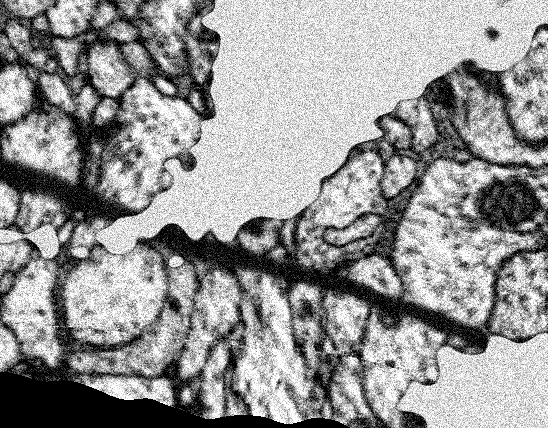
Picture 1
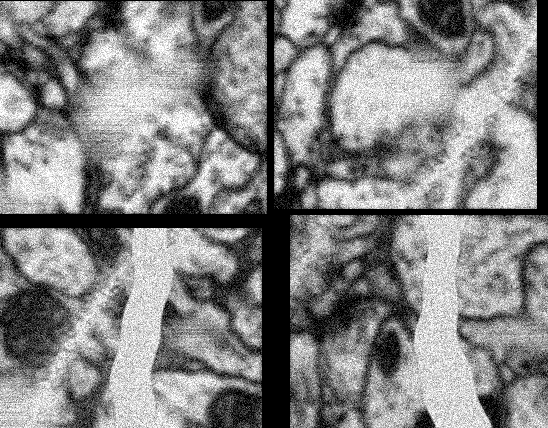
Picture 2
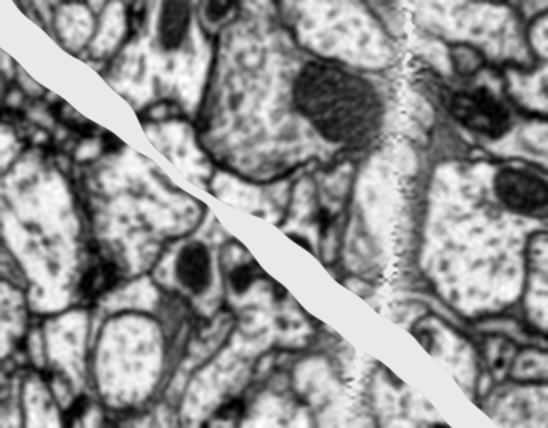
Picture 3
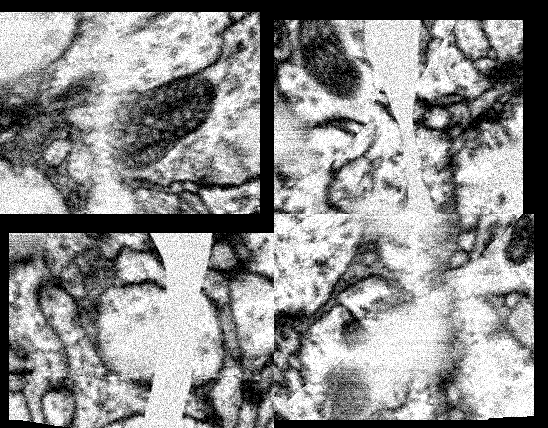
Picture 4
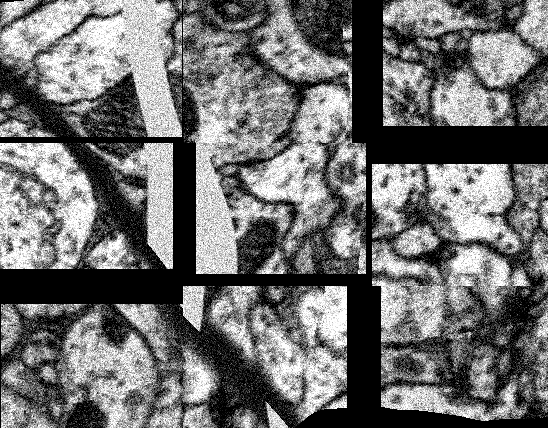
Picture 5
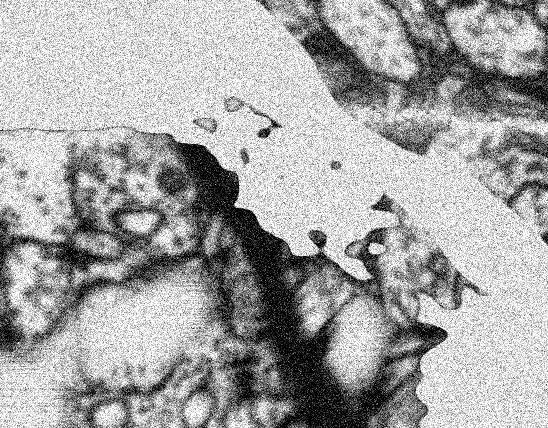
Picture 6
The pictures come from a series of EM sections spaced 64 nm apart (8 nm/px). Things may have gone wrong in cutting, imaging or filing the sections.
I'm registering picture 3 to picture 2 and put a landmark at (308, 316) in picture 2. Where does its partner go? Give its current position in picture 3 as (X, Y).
(325, 337)

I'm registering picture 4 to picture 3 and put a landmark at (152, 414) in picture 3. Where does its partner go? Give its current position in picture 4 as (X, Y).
(110, 380)

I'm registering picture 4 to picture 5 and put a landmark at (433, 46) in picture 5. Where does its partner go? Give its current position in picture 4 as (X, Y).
(462, 110)

